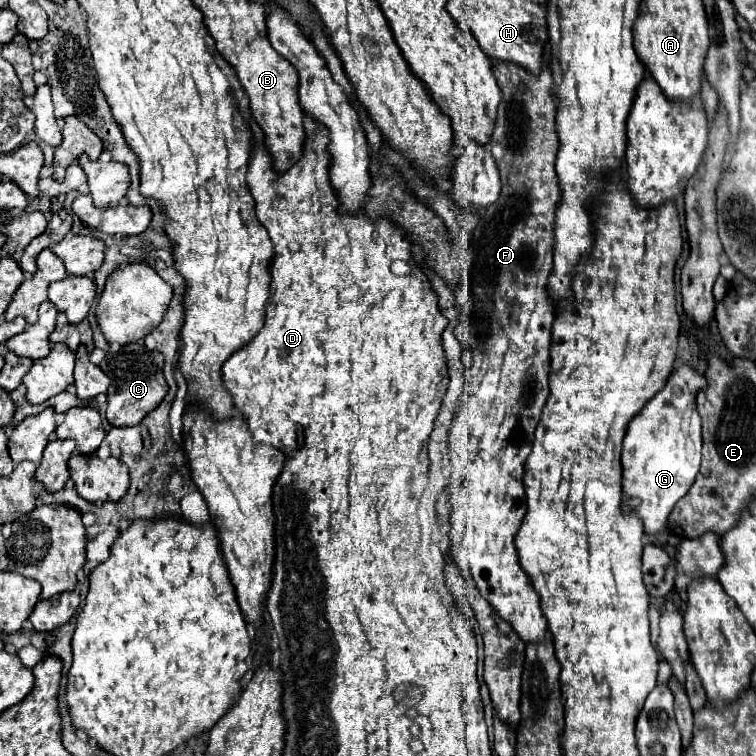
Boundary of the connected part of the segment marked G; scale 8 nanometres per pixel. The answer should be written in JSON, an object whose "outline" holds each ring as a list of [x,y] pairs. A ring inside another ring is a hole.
{"outline":[[[691,366],[677,368],[663,390],[659,390],[645,408],[631,420],[627,434],[623,438],[623,452],[621,452],[621,464],[623,464],[623,512],[625,514],[637,514],[641,518],[645,536],[653,538],[657,534],[663,534],[667,530],[669,514],[673,506],[689,492],[691,484],[695,482],[695,476],[701,466],[701,418],[695,410],[695,396],[699,390],[707,386],[707,380],[703,374],[699,374]],[[637,498],[637,506],[629,506],[627,502]]]}

